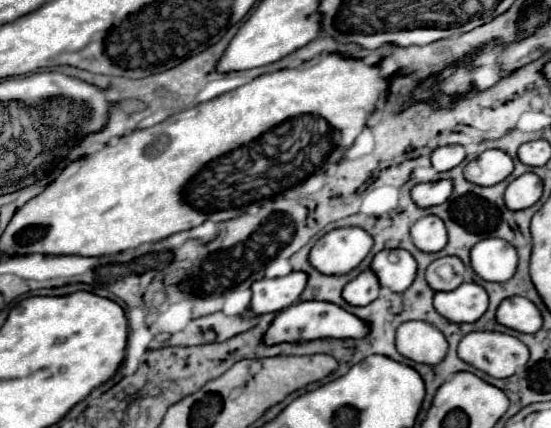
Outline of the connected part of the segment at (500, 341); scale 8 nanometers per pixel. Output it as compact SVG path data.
M488 331L468 333L458 345L458 355L468 365L496 379L512 377L530 359L528 347L520 339Z

